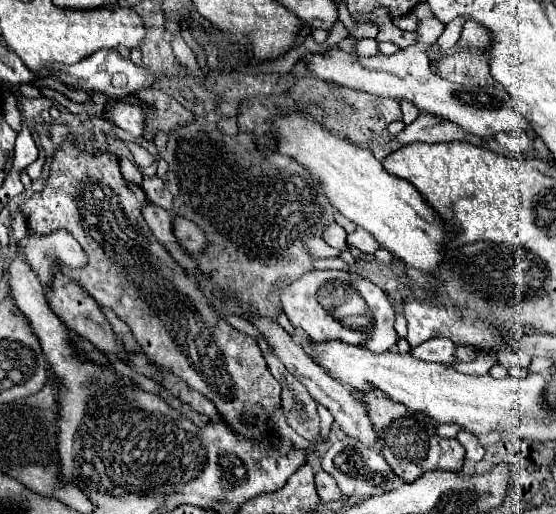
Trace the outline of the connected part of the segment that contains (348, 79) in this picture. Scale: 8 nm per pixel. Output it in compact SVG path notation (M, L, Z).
M422 19L418 25L418 45L412 45L408 49L400 49L398 53L386 57L386 55L376 55L376 57L358 57L358 55L348 55L340 49L332 49L324 55L320 53L306 53L296 65L306 67L308 73L314 77L328 81L328 83L338 83L344 87L352 87L358 91L366 91L372 95L380 97L390 97L390 99L406 99L414 103L420 111L426 111L430 115L444 117L456 125L460 125L464 131L480 135L480 137L494 137L500 131L530 131L528 121L514 111L512 107L512 97L504 89L496 87L476 87L476 85L456 85L452 81L444 81L438 77L432 67L428 65L426 57L426 47L432 45L444 31L444 25L436 19Z

